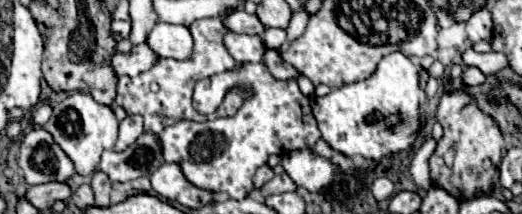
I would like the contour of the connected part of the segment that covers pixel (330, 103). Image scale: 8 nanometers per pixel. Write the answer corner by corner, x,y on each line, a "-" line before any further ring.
402,52
384,56
370,78
344,84
334,88
328,96
314,100
312,110
322,138
328,146
346,156
360,154
368,160
380,160
382,156
410,148
426,118
426,80
426,70
412,64

